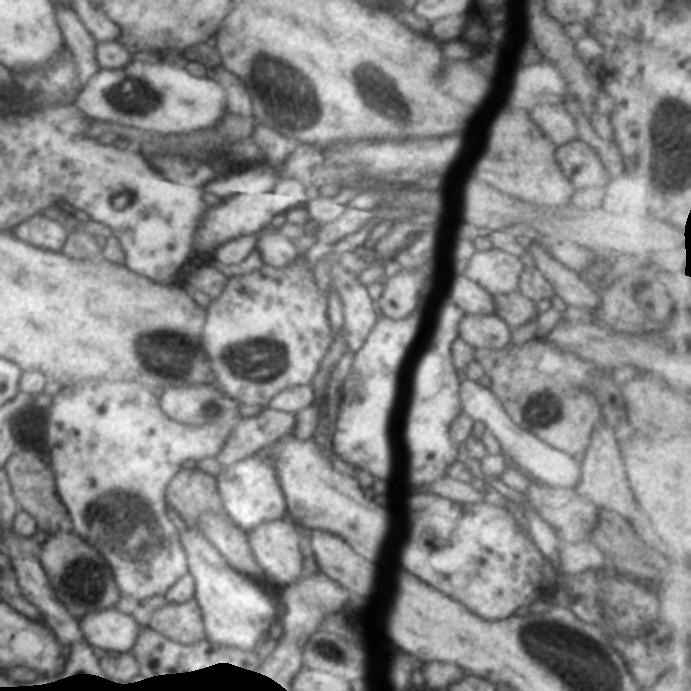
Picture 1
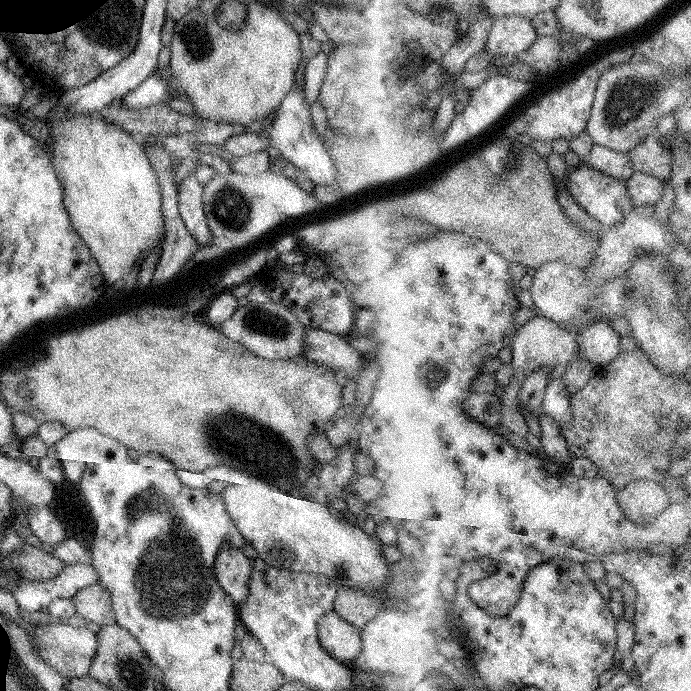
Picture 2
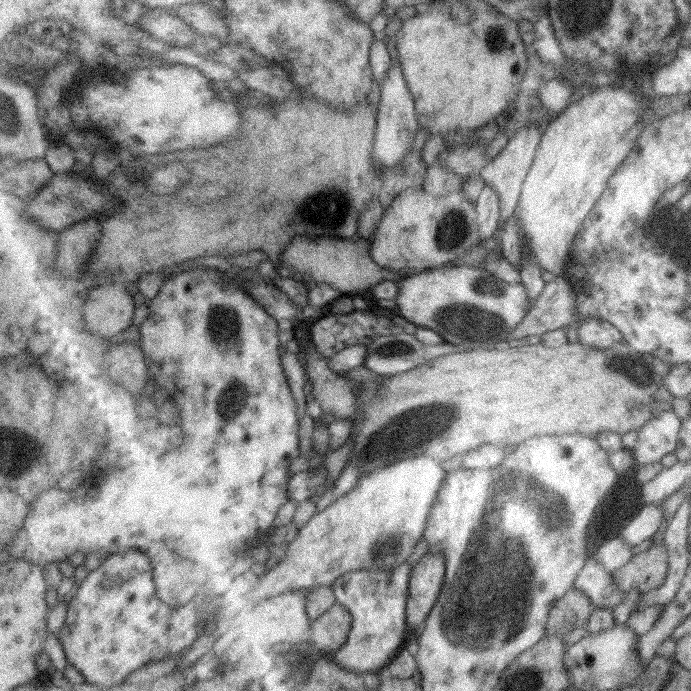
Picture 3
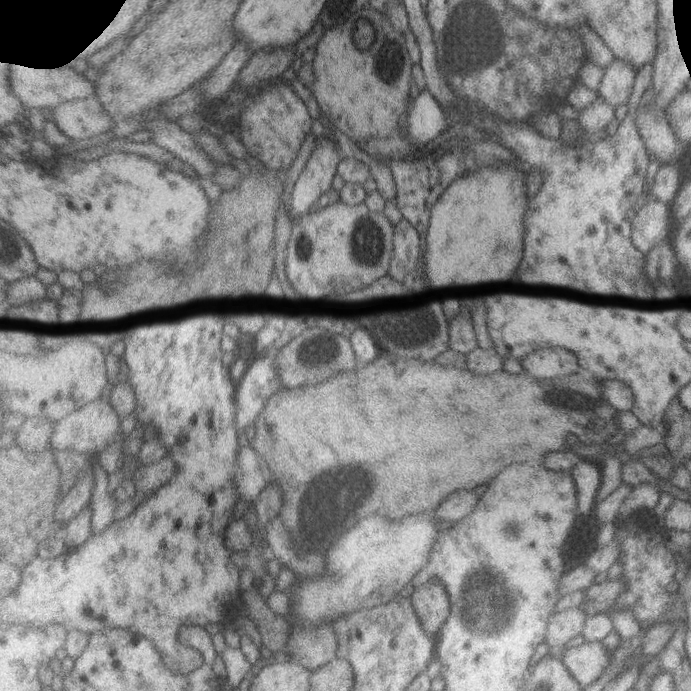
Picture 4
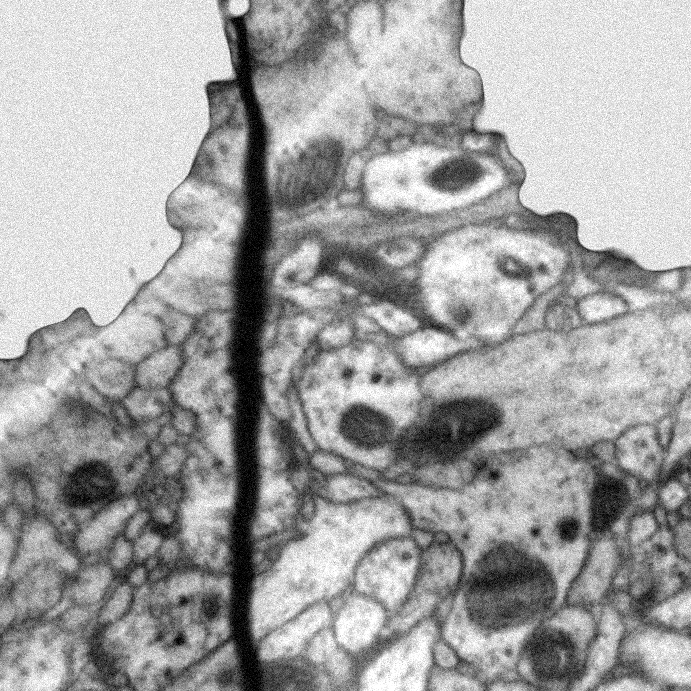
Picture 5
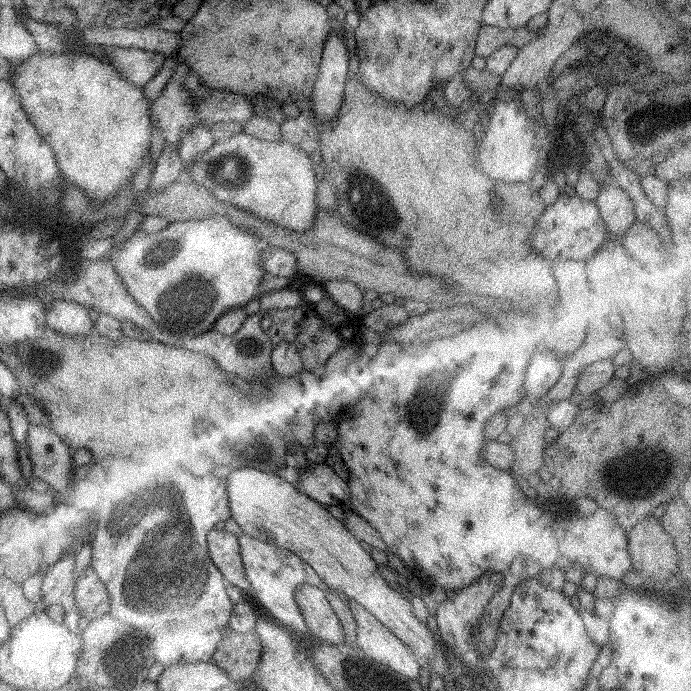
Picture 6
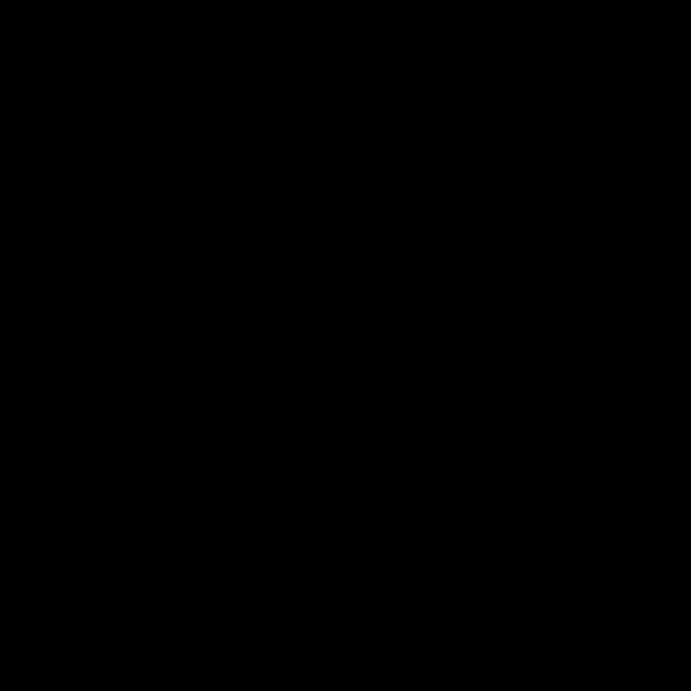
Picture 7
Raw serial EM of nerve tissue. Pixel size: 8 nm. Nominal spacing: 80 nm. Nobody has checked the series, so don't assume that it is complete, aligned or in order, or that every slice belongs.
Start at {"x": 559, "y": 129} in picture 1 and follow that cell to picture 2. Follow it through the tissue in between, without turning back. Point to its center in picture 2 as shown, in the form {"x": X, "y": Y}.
{"x": 619, "y": 165}

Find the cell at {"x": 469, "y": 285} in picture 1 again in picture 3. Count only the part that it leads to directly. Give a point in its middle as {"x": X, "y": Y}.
{"x": 125, "y": 363}

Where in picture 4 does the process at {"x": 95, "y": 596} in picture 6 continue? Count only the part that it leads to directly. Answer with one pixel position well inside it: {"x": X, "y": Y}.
{"x": 562, "y": 626}

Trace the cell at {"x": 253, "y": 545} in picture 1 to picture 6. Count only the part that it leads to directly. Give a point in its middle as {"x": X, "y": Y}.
{"x": 315, "y": 606}

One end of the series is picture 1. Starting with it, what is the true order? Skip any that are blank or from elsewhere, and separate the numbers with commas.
1, 5, 6, 3, 2, 4

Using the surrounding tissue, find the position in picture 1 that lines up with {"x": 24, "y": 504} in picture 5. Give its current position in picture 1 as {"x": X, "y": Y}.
{"x": 613, "y": 438}

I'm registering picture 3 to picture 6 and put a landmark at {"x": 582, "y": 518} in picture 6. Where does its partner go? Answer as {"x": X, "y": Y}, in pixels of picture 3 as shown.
{"x": 72, "y": 497}

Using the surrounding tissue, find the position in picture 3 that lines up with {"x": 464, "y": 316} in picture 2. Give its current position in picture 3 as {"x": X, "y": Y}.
{"x": 201, "y": 345}

